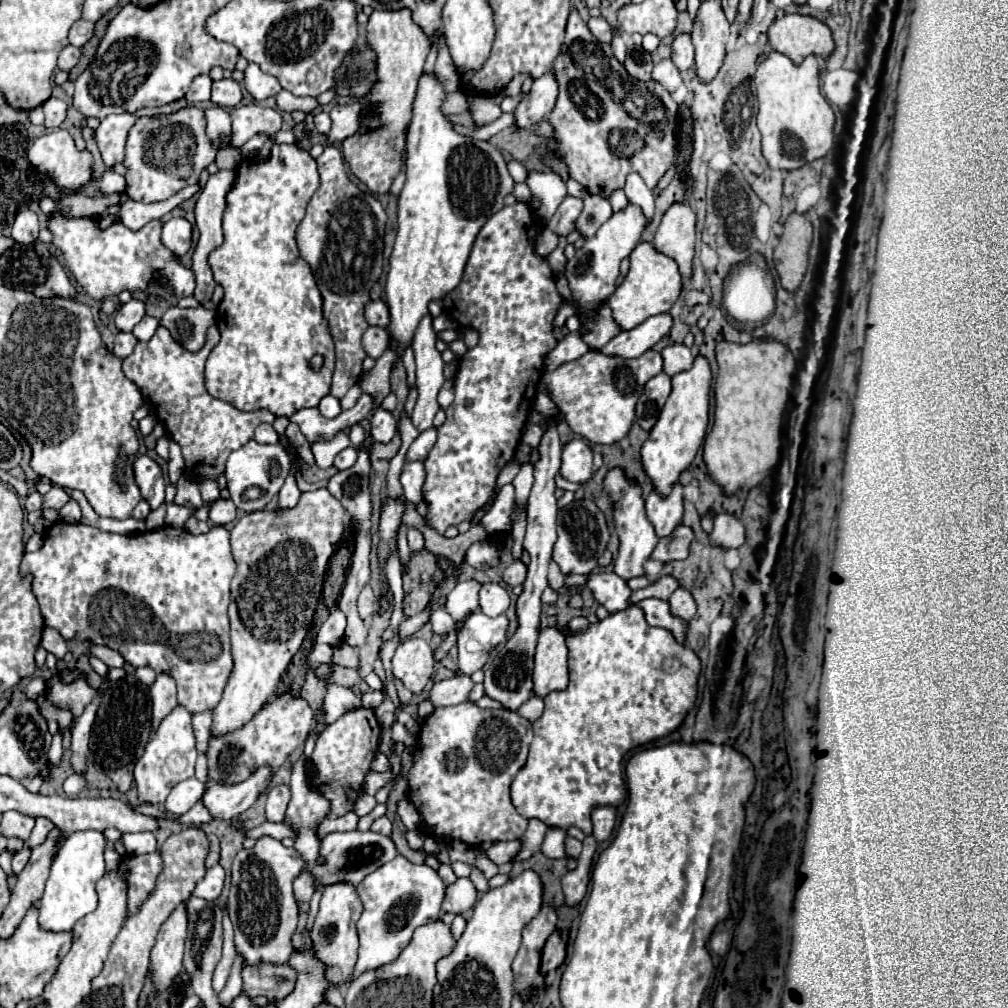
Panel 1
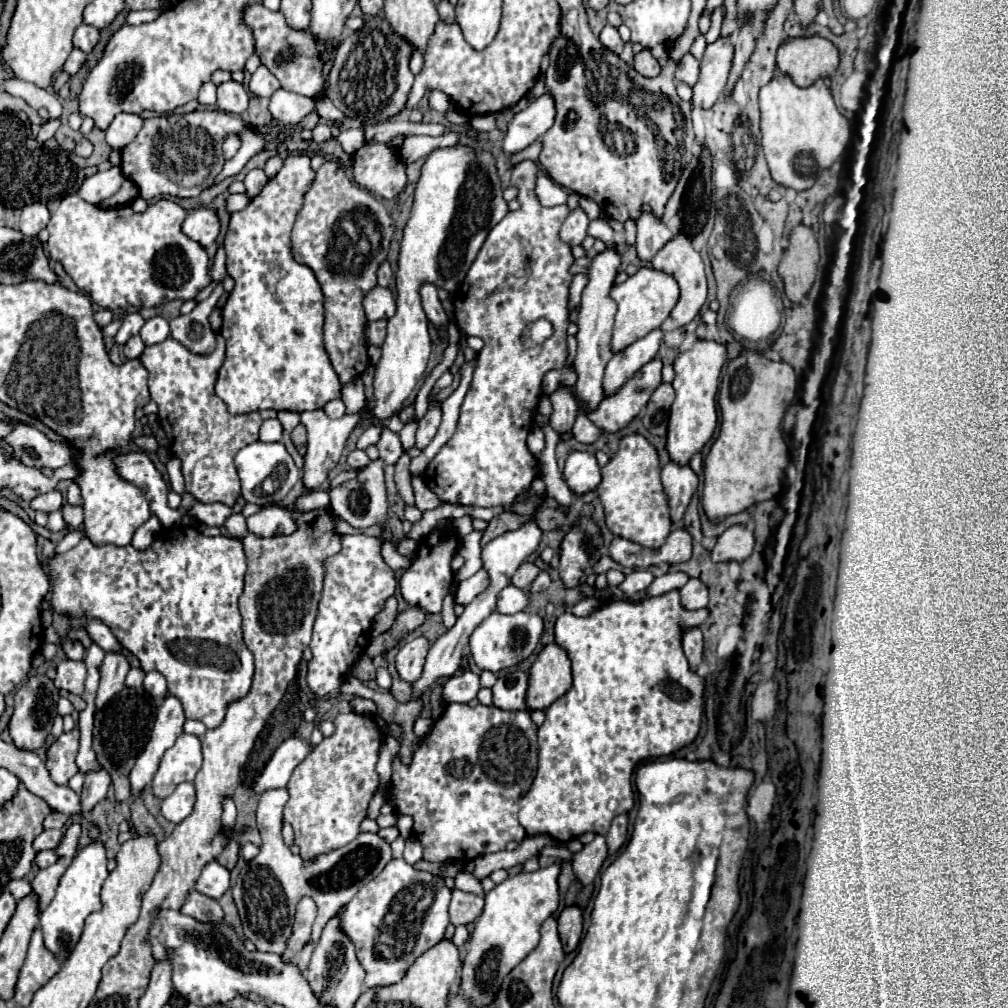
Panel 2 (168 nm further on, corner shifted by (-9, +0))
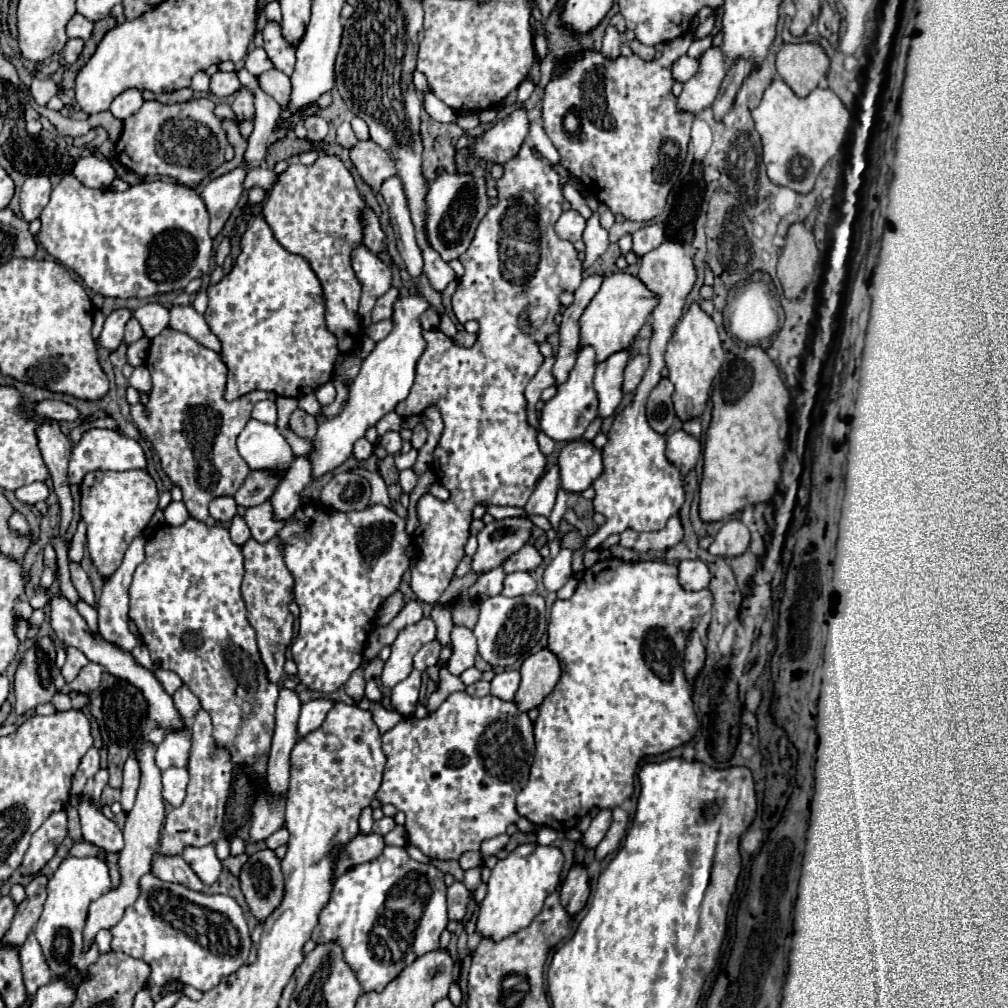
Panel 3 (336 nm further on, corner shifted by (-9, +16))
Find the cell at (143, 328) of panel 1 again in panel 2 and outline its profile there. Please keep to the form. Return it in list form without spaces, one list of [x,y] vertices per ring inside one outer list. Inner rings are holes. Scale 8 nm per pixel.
[[[160,316],[156,318],[150,318],[144,322],[144,326],[140,328],[140,338],[146,346],[152,346],[152,344],[158,344],[158,342],[164,342],[166,338],[170,336],[170,328],[168,328],[168,322]]]

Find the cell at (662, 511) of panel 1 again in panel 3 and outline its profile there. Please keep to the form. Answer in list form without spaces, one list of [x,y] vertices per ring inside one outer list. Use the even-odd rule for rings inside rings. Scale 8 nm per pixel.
[[[676,430],[666,438],[666,458],[686,476],[700,458],[700,442],[684,430]]]

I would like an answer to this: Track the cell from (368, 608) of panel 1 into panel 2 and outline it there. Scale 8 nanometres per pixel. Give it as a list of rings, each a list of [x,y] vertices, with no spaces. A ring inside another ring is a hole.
[[[388,598],[386,600],[386,608],[374,618],[374,626],[372,626],[372,636],[380,636],[384,632],[388,632],[396,620],[398,614],[398,604],[396,598]]]

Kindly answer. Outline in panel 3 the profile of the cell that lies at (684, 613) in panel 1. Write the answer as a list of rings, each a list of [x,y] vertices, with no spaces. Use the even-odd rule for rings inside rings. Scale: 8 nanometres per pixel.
[[[682,560],[678,582],[684,590],[702,590],[710,584],[708,566],[702,560]]]

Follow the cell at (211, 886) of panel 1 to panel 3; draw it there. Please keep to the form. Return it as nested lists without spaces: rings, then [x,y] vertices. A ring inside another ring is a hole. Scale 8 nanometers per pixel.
[[[212,844],[202,846],[202,848],[186,848],[182,852],[182,858],[190,864],[196,876],[208,886],[214,884],[222,872],[222,862],[216,856],[216,848]]]

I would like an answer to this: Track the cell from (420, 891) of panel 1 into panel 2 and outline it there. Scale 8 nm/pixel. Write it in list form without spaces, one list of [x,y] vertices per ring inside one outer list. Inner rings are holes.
[[[400,858],[390,860],[376,878],[364,884],[356,896],[336,912],[340,930],[352,940],[356,956],[366,970],[366,988],[400,982],[414,960],[444,938],[444,930],[450,924],[450,894],[442,878],[430,872],[418,872]]]

